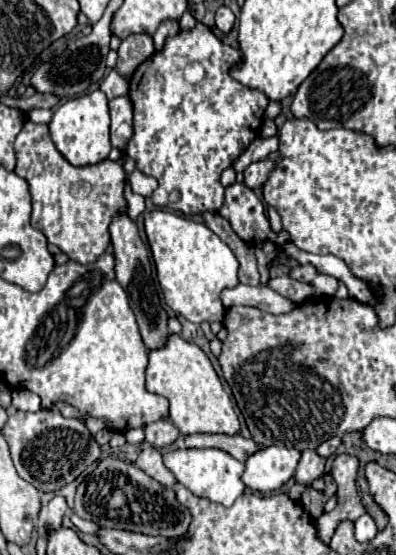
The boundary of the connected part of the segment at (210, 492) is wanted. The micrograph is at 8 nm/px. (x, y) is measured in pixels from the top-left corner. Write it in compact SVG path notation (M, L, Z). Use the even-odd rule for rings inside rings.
M172 449L164 451L162 459L180 485L188 487L194 495L206 497L224 507L230 507L246 489L240 479L244 473L244 465L220 449Z

